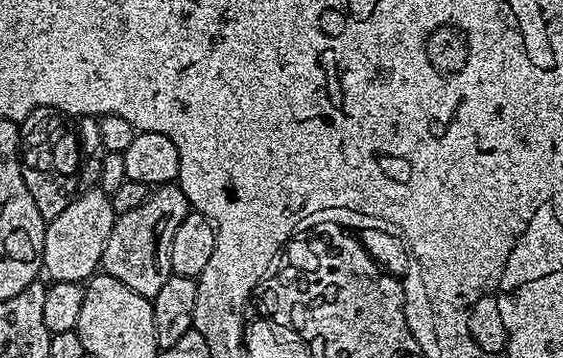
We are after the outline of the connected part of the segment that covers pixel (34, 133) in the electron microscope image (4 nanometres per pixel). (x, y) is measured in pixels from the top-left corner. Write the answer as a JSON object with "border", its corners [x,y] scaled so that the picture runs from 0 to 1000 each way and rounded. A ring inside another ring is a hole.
{"border":[[[67,302],[53,313],[36,355],[36,466],[46,525],[60,547],[60,573],[80,615],[103,603],[135,550],[146,427],[137,366],[115,318],[96,302]]]}

